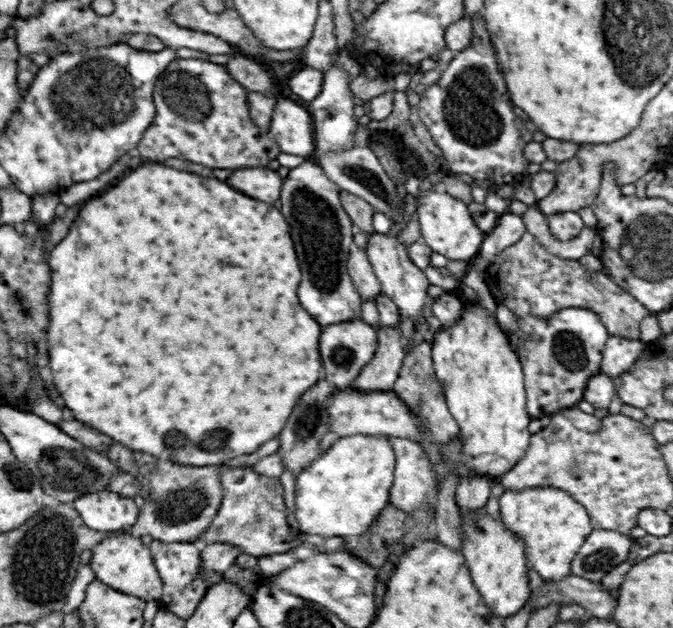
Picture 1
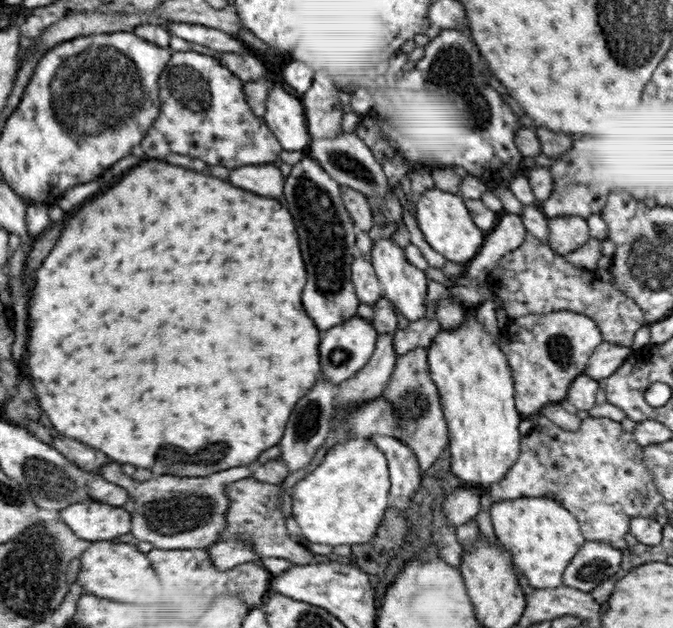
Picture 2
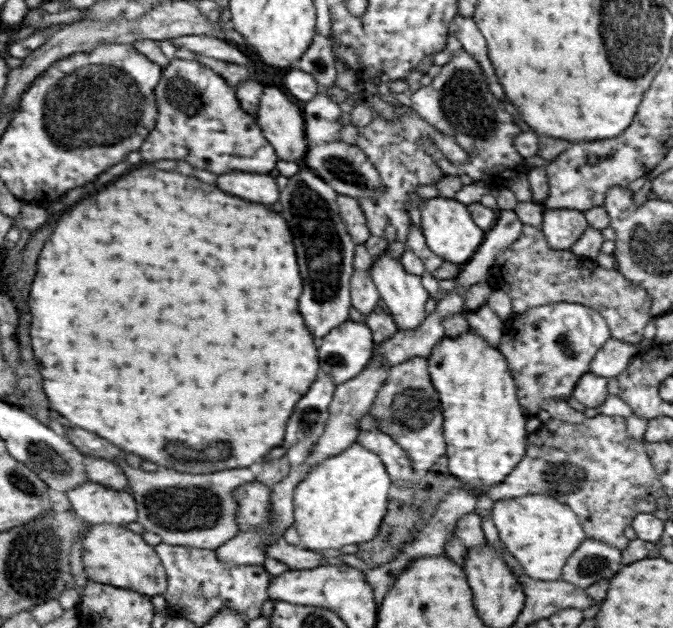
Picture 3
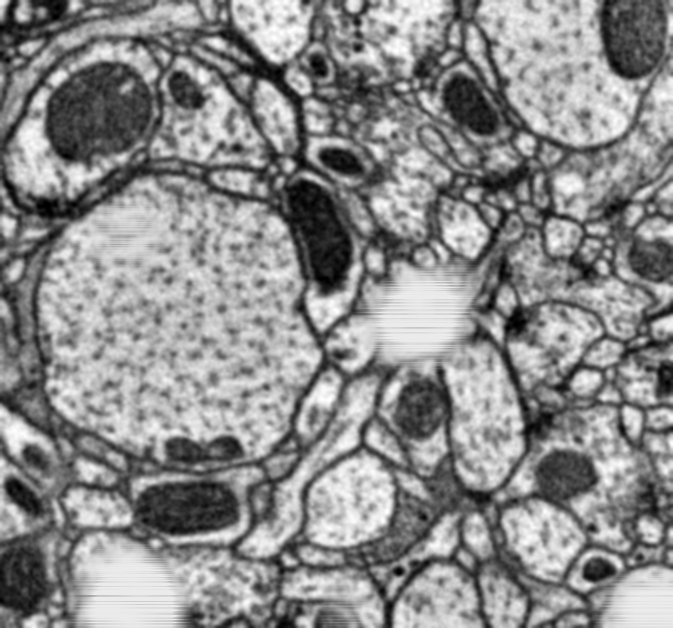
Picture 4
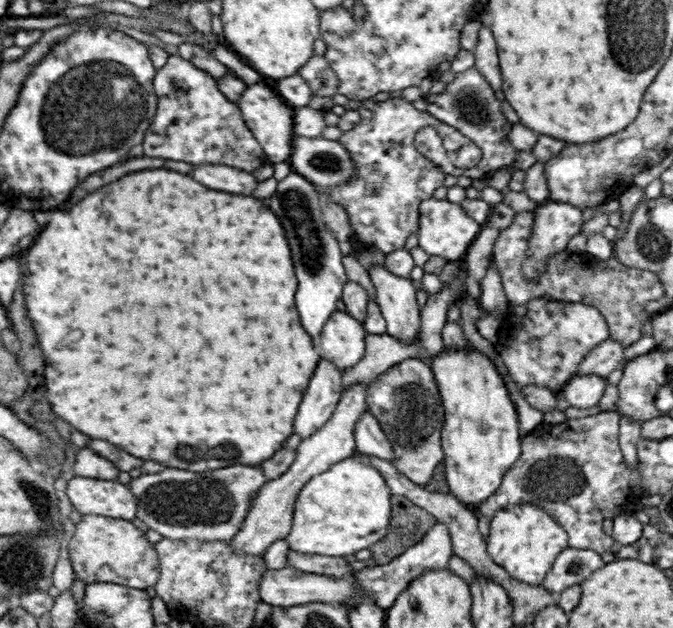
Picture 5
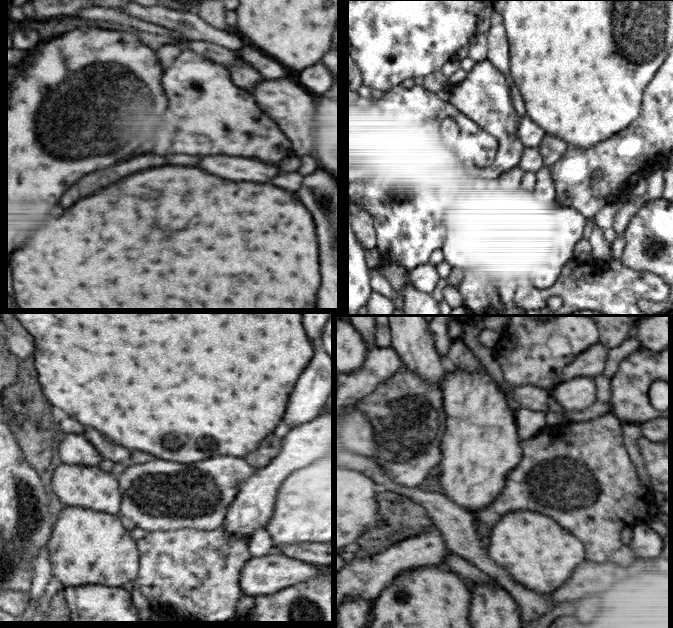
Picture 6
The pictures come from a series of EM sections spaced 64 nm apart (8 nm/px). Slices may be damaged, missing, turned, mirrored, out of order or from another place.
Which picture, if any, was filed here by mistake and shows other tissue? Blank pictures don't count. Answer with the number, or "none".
none

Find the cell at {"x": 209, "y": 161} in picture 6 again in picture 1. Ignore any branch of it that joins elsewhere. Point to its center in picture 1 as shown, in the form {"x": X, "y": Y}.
{"x": 265, "y": 185}

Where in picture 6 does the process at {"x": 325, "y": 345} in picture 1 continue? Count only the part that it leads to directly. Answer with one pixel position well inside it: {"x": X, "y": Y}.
{"x": 343, "y": 349}

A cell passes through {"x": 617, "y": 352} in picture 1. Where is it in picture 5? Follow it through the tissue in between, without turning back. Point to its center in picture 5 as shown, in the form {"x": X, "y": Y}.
{"x": 602, "y": 361}

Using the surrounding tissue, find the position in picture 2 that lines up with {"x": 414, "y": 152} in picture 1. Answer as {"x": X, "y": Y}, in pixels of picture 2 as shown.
{"x": 403, "y": 139}

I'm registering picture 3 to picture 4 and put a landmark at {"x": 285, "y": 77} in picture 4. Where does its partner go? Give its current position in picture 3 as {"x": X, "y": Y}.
{"x": 287, "y": 82}

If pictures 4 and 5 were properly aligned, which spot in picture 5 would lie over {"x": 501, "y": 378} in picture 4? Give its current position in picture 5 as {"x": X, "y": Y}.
{"x": 497, "y": 383}

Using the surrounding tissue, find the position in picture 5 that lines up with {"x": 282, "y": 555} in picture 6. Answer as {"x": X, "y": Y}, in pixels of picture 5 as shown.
{"x": 297, "y": 569}

